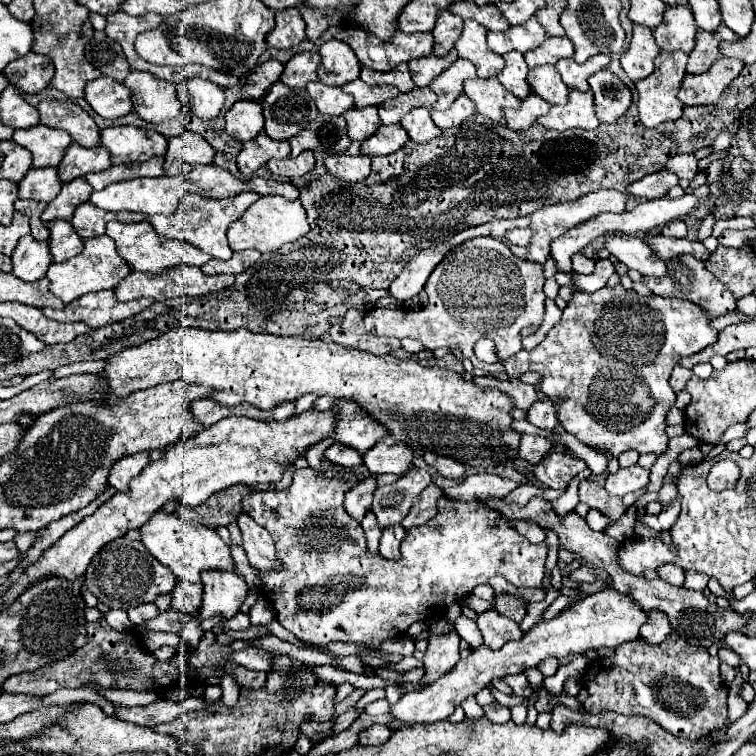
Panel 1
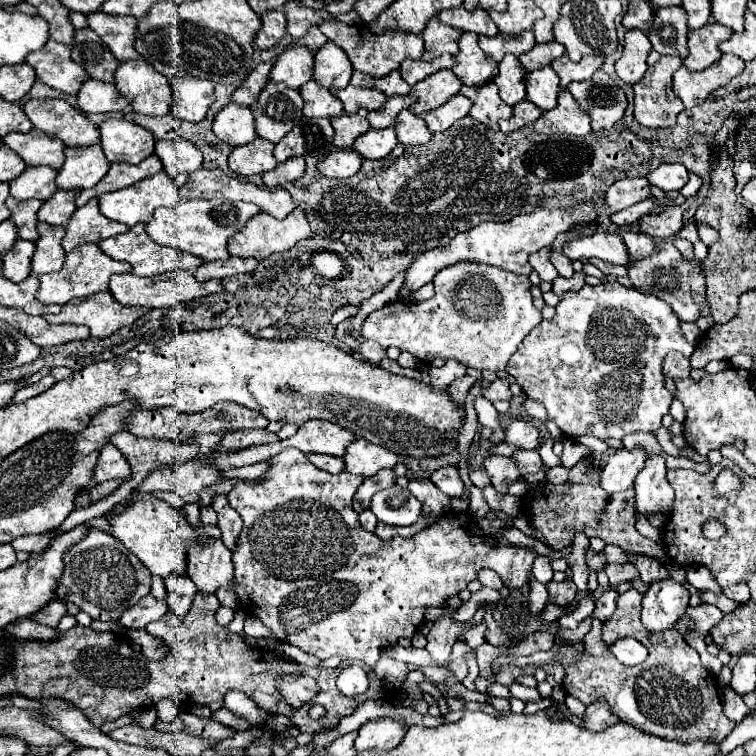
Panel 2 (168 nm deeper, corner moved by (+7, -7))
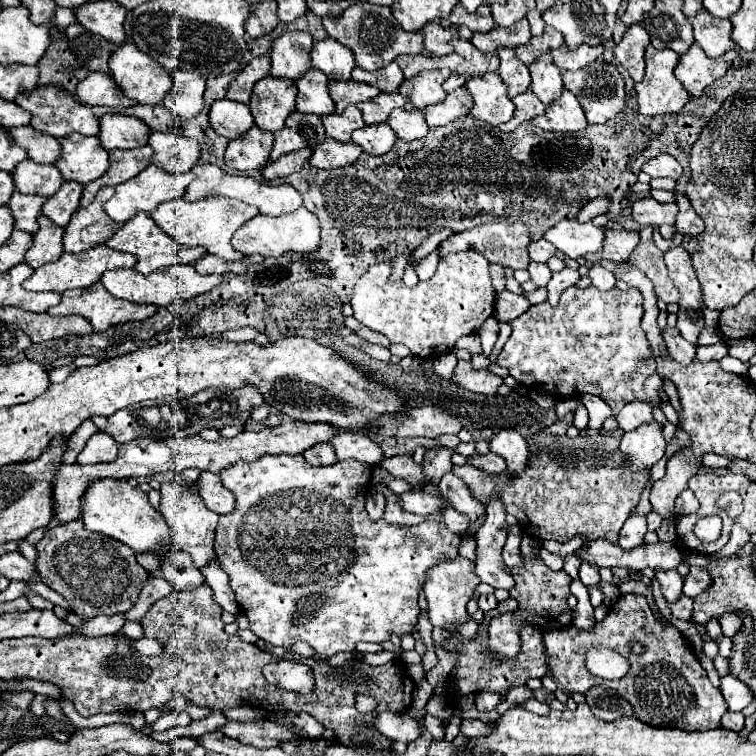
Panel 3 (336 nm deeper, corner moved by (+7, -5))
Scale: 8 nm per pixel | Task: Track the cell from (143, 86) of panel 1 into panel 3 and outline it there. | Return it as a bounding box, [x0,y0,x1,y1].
[109,41,173,105]

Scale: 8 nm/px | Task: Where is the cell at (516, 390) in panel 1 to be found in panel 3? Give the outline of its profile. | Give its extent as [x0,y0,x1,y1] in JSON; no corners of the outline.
[451,359,503,395]

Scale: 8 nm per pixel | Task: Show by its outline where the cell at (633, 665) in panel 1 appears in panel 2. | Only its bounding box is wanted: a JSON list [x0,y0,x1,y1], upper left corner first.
[565,589,735,743]

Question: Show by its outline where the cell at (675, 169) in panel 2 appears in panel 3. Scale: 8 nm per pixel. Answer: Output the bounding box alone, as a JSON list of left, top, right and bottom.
[641,155,683,179]

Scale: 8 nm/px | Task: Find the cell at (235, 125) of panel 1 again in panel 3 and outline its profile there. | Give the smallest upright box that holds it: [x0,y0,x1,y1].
[209,99,253,139]

